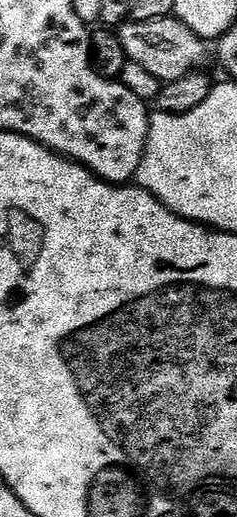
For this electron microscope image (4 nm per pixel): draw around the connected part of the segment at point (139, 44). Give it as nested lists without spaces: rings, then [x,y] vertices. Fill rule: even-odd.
[[[174,16],[160,18],[156,22],[127,22],[117,29],[120,42],[126,51],[126,59],[136,66],[144,66],[148,74],[160,81],[184,78],[184,74],[201,69],[206,60],[207,41],[202,40],[184,22]]]

